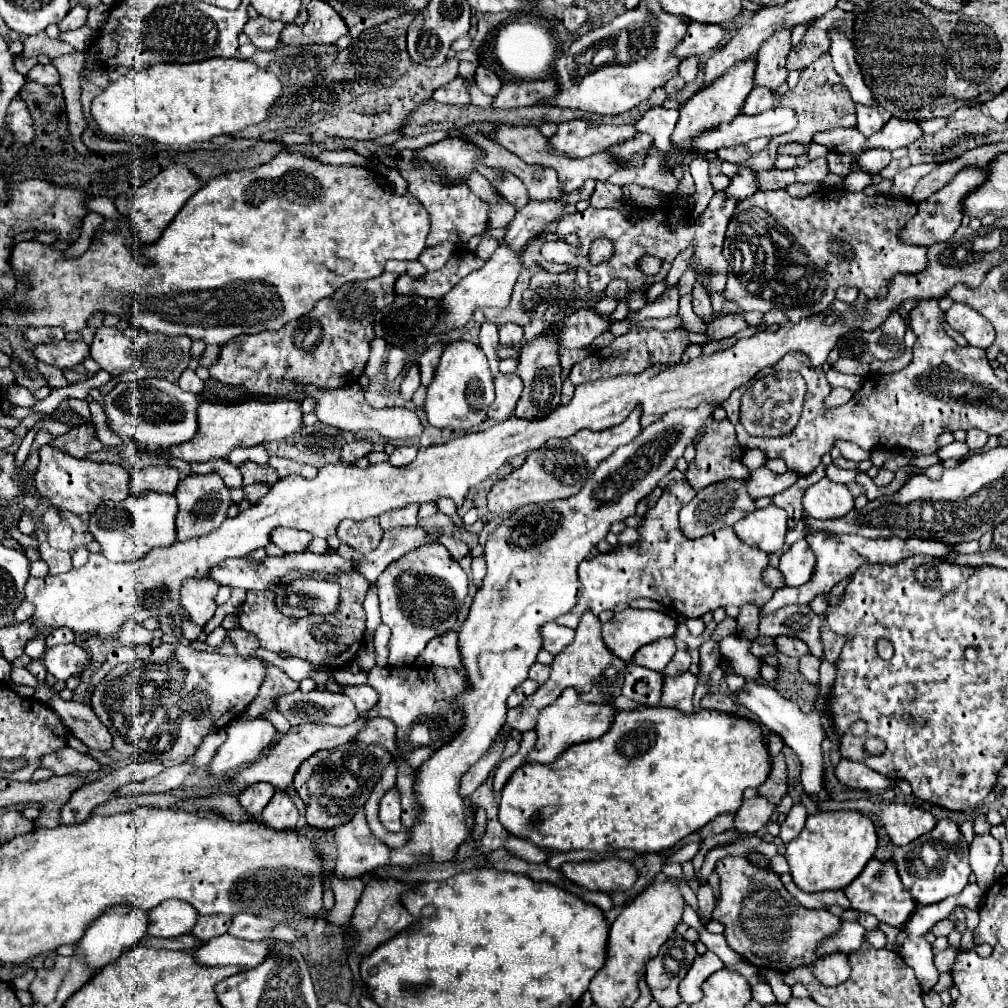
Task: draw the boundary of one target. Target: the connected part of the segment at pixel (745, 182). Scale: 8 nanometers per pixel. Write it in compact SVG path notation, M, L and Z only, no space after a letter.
M742 168L738 172L738 176L734 176L730 180L730 186L726 188L726 196L732 200L744 200L748 196L752 196L752 192L756 192L756 174Z

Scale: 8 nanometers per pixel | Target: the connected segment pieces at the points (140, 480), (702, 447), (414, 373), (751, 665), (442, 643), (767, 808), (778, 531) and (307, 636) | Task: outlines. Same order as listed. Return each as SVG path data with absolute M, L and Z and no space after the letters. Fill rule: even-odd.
M168 464L148 466L130 478L130 494L140 496L144 492L174 492L180 482L180 472Z
M728 418L722 422L714 420L712 424L708 424L706 432L702 434L702 438L696 444L696 460L688 466L688 472L686 472L688 484L698 492L698 490L702 490L714 482L720 482L720 480L728 480L728 478L746 480L748 468L744 464L740 464L740 454L742 454L742 448L736 442L734 424Z
M414 364L406 374L404 374L404 380L400 384L400 396L404 400L412 400L414 392L418 390L420 386L420 370L418 370L418 364Z
M730 634L724 640L720 640L720 654L724 660L728 660L728 666L734 674L744 676L748 682L754 682L760 678L762 658L756 658L750 652L752 640L744 638L742 634Z
M448 632L444 636L438 636L436 640L430 640L422 660L432 666L462 668L462 654L458 650L458 634Z
M754 796L742 802L740 810L736 812L734 828L740 832L754 834L766 826L766 822L774 812L776 812L776 804L772 804L766 796Z
M770 504L740 518L734 524L734 532L742 542L756 546L768 554L774 554L784 550L784 536L788 532L786 520L788 518L784 516L784 512Z
M342 574L334 576L332 580L338 580L342 586L342 602L336 614L332 616L306 616L306 618L288 618L278 612L274 606L274 590L264 592L246 592L246 600L238 612L240 626L252 634L258 636L260 646L280 652L286 650L292 656L310 660L314 664L346 664L354 654L358 654L362 642L364 642L364 630L366 630L366 614L362 608L364 596L370 588L370 582L358 574Z

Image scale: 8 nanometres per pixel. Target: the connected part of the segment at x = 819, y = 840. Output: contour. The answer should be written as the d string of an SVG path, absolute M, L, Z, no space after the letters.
M836 810L836 812L816 812L814 816L808 816L804 830L796 840L786 844L786 860L790 866L790 874L794 884L804 892L822 892L822 890L838 890L846 888L868 864L868 860L876 852L876 828L868 816L856 810Z

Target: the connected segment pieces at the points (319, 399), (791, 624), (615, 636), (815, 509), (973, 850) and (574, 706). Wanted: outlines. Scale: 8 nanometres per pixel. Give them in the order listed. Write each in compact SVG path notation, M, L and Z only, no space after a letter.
M350 384L346 388L336 388L336 390L300 386L300 390L316 400L316 412L314 414L320 418L320 422L328 424L328 426L334 426L342 432L358 434L358 432L374 430L376 434L380 434L382 438L386 438L390 442L420 438L422 432L424 432L424 426L422 426L422 422L420 422L420 418L414 410L408 410L408 408L380 408L380 410L376 410L364 400L364 392L358 384Z
M804 604L784 606L772 616L764 616L758 628L760 636L778 638L778 636L796 636L810 646L810 652L820 660L824 660L824 648L820 642L820 616Z
M624 608L602 626L602 634L608 648L612 648L612 652L622 660L630 662L634 652L644 644L660 638L672 638L676 626L676 620L664 612Z
M828 478L818 480L804 494L804 512L818 520L836 520L846 516L854 506L854 496L846 484L836 484Z
M992 834L974 836L974 840L970 842L968 858L970 858L970 868L976 876L976 883L982 890L987 891L996 880L994 870L1002 858L1000 842Z
M566 688L554 704L540 710L538 724L536 724L538 744L526 760L540 762L540 764L552 764L568 746L578 744L578 742L586 742L586 740L594 740L594 738L602 736L604 732L608 732L610 726L614 724L616 712L618 710L614 708L612 702L600 702L600 704L590 702L588 704L588 702L580 700L580 696L574 688Z

